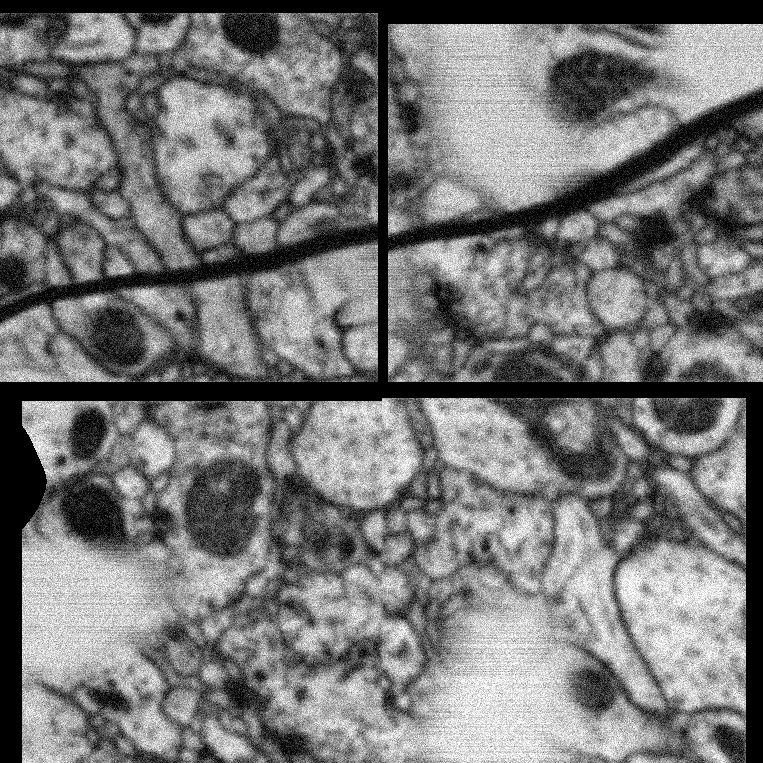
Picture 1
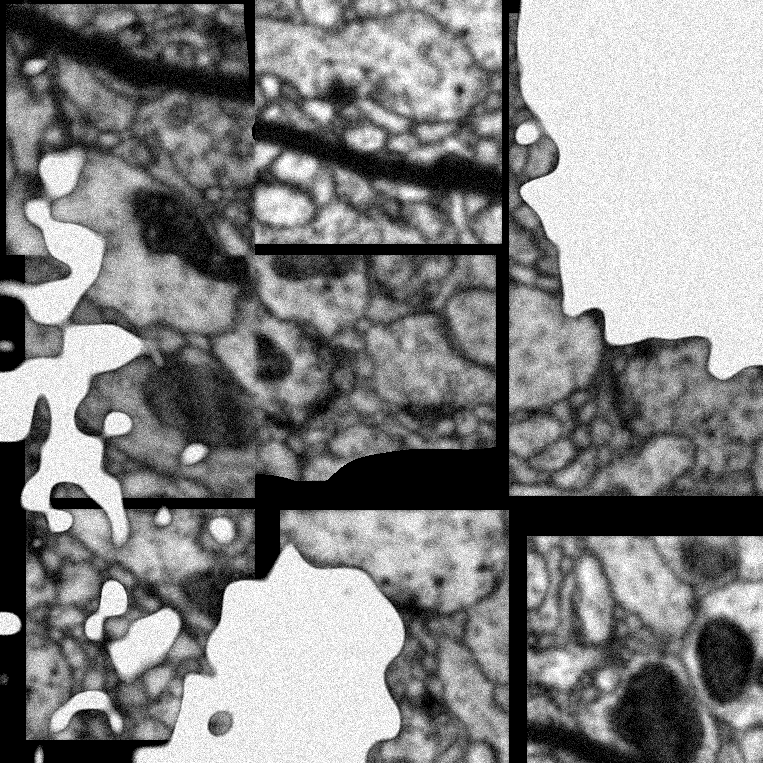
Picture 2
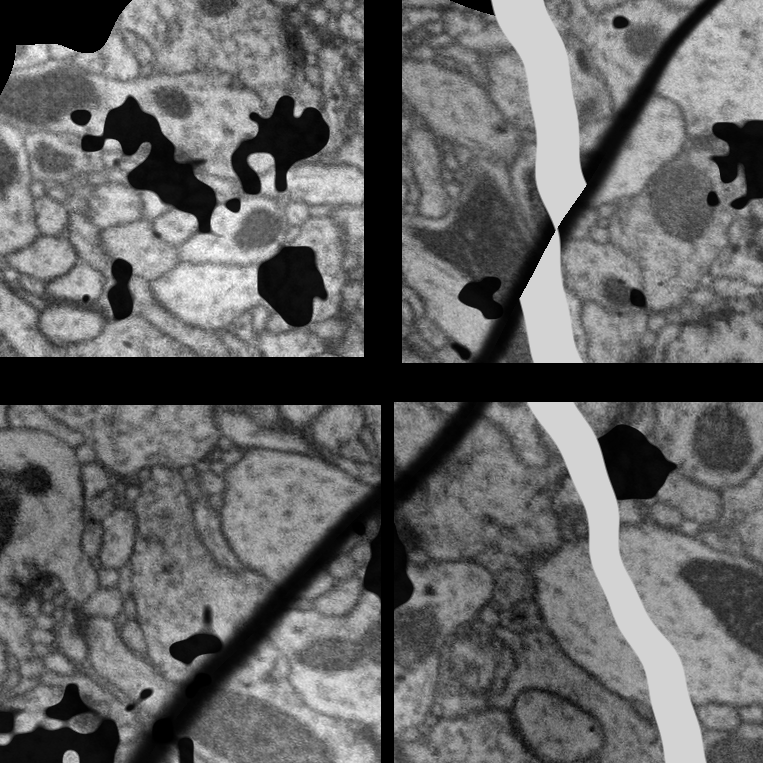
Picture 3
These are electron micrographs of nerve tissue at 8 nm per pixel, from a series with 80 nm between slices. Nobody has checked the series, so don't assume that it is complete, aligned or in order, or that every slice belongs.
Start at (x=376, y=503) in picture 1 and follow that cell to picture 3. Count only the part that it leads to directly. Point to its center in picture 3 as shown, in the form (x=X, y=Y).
(x=302, y=523)

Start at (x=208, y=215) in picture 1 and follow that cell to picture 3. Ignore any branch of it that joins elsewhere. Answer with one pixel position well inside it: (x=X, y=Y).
(x=112, y=204)

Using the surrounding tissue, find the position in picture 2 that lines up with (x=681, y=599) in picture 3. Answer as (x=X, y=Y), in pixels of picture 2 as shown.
(x=102, y=219)

